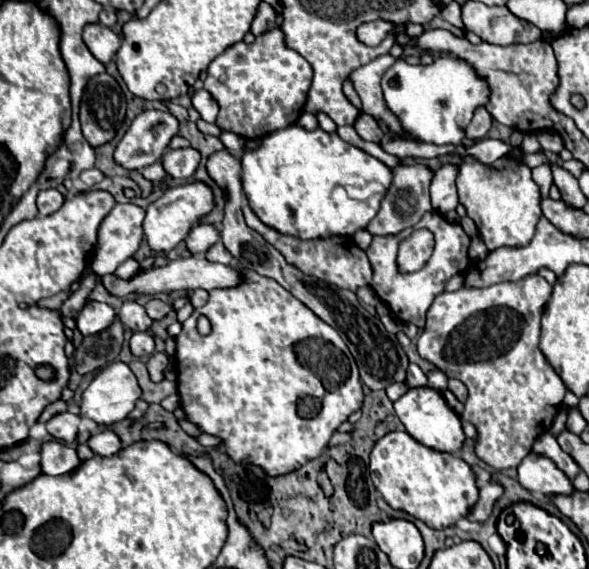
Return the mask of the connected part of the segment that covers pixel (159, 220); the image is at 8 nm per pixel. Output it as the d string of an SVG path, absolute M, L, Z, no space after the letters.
M203 182L169 188L169 190L165 190L165 194L159 200L155 200L147 206L147 214L143 220L143 238L147 240L147 244L153 252L169 252L181 240L185 240L189 230L195 224L199 224L201 218L205 214L209 214L211 210L213 210L213 192Z

